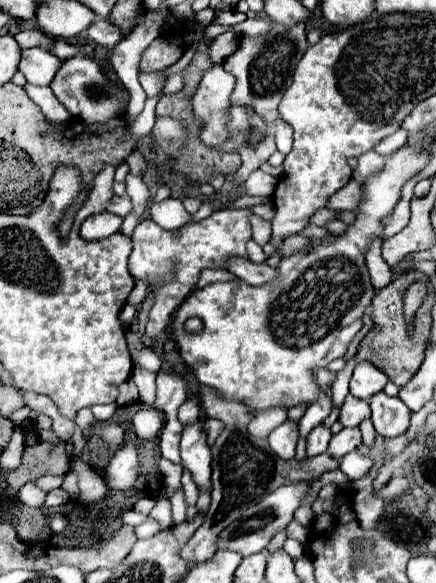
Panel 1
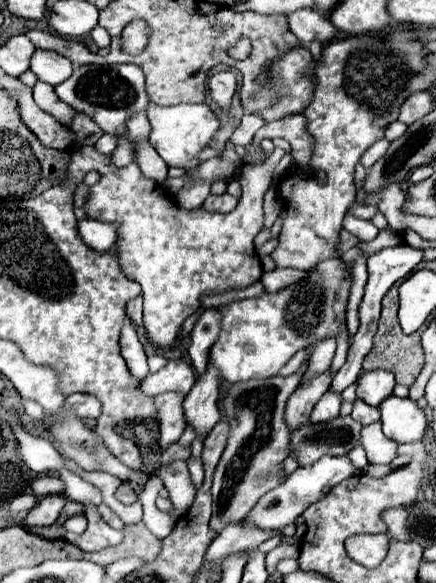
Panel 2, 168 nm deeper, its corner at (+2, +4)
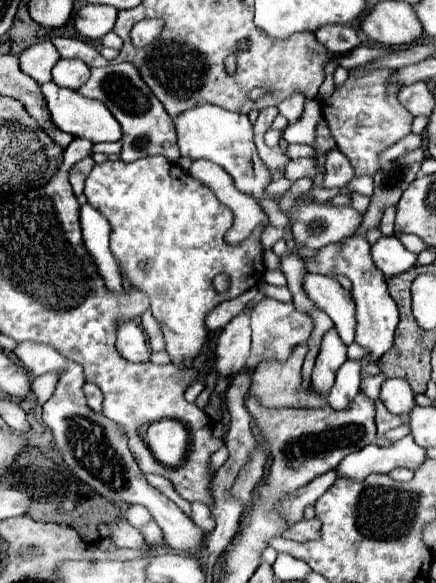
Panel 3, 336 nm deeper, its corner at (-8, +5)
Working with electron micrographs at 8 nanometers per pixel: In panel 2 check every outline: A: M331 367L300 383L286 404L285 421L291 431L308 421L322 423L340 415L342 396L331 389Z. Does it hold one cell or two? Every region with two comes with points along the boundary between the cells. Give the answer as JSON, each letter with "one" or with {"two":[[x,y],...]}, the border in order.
{"A":{"two":[[330,388],[311,409],[310,420]]}}

